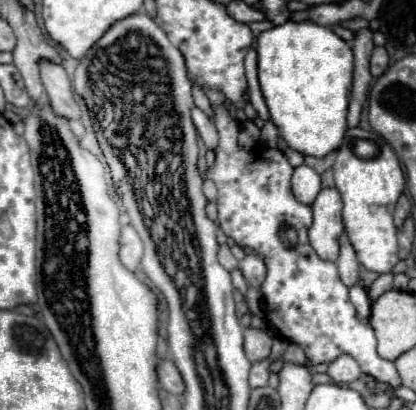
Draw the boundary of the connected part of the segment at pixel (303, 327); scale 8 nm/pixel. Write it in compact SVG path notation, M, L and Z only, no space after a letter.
M214 107L216 117L214 125L220 133L220 143L216 151L216 161L208 169L206 177L216 183L218 189L218 223L222 231L234 239L236 245L242 249L254 249L266 263L268 275L260 287L262 299L264 299L264 315L270 327L278 333L280 339L286 339L290 343L296 343L308 357L310 365L320 363L332 363L338 355L350 355L358 361L360 369L382 383L388 383L390 387L400 385L398 371L392 361L386 361L378 357L376 353L376 337L372 327L366 321L360 321L356 317L356 309L348 299L348 287L340 281L338 273L334 273L334 263L328 263L324 259L318 259L316 251L308 243L308 227L312 223L312 209L308 205L302 205L296 201L290 189L292 179L292 165L286 161L286 157L278 149L258 149L258 151L246 151L238 145L238 123L228 115L226 107Z

